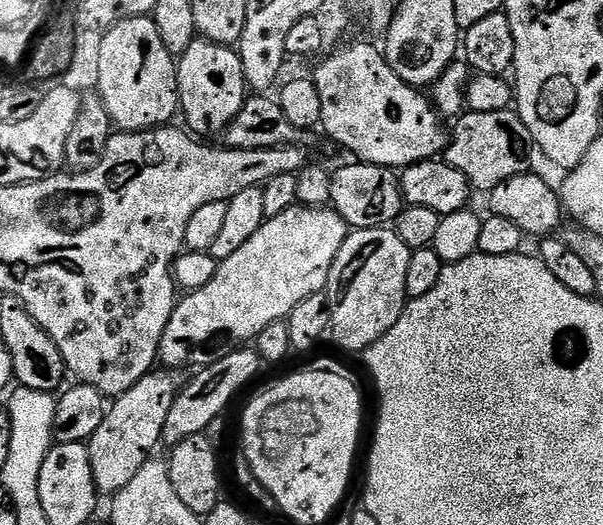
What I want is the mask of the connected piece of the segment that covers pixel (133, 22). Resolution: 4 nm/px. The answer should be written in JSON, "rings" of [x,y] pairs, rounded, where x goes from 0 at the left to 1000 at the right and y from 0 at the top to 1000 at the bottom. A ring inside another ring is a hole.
{"rings":[[[252,30],[245,32],[219,32],[217,36],[204,36],[197,44],[191,44],[191,51],[172,57],[167,88],[161,93],[161,170],[167,194],[177,204],[177,219],[187,230],[189,240],[196,248],[212,250],[216,253],[232,253],[242,246],[264,246],[282,236],[280,230],[287,221],[295,221],[297,202],[300,198],[300,183],[294,177],[294,120],[284,97],[277,97],[277,88],[270,84],[270,72],[264,67],[264,51],[257,51]]]}

